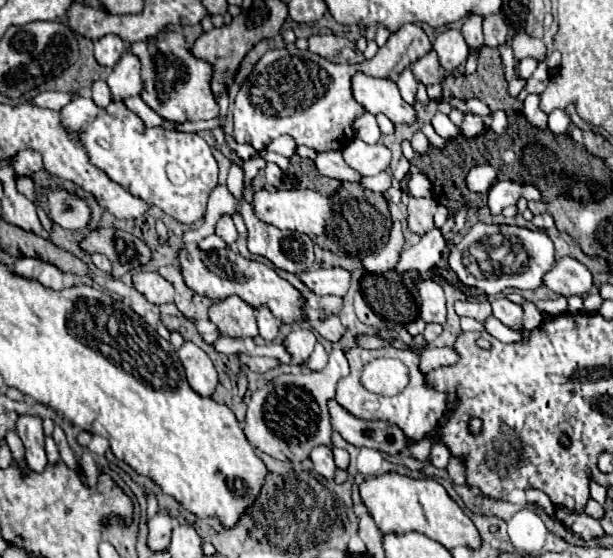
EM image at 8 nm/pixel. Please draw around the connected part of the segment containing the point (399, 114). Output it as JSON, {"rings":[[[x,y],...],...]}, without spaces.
{"rings":[[[362,72],[354,74],[352,78],[354,98],[370,112],[370,114],[386,114],[394,124],[414,124],[416,110],[406,104],[400,96],[398,86],[392,80],[380,80],[366,76]]]}

